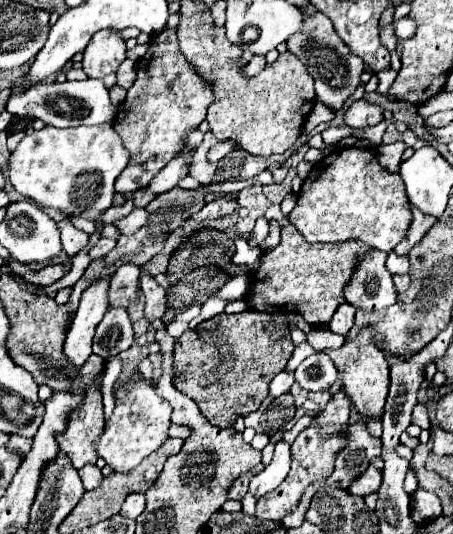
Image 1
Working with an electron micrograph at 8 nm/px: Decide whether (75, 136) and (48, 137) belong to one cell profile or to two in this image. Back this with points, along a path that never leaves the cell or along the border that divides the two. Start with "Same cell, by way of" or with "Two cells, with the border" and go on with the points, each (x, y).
Same cell, by way of (60, 141)

